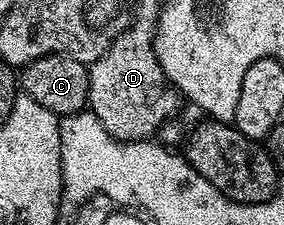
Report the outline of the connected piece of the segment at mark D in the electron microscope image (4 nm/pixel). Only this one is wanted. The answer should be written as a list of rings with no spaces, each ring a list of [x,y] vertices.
[[[152,19],[141,20],[125,29],[125,33],[115,38],[113,45],[103,53],[89,69],[89,103],[88,107],[103,122],[103,126],[117,140],[148,140],[156,137],[156,132],[164,126],[177,112],[179,93],[163,74],[163,66],[159,66],[159,58],[153,49],[153,33],[155,24]]]

